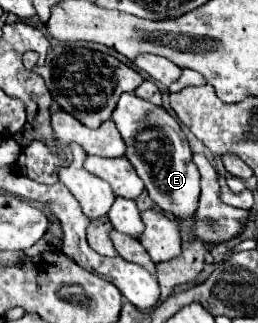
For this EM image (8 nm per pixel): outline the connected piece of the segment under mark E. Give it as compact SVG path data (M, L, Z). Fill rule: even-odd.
M126 92L120 96L112 120L126 144L126 158L144 180L152 202L158 204L162 210L176 214L182 220L180 230L184 240L192 240L194 234L190 234L190 226L194 220L194 210L198 206L200 174L192 162L192 152L178 120L172 118L162 106L154 106L138 98L134 92Z

